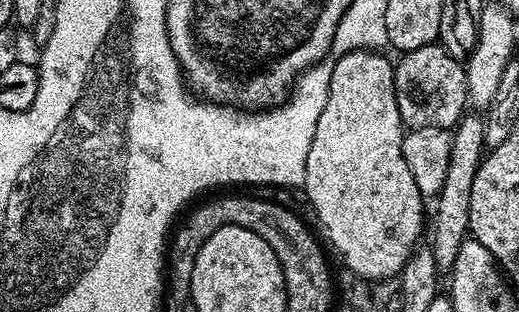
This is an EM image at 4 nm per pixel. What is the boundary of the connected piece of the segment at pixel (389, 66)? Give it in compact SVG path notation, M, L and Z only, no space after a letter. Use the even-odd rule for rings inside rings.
M379 50L351 51L336 60L330 73L326 106L322 108L322 117L318 117L314 141L306 157L303 194L308 194L316 219L328 234L333 249L344 258L343 266L369 281L395 280L421 242L420 234L426 231L426 199L420 194L414 173L410 173L410 165L406 165L402 153L406 128L398 113L395 80L393 60Z

